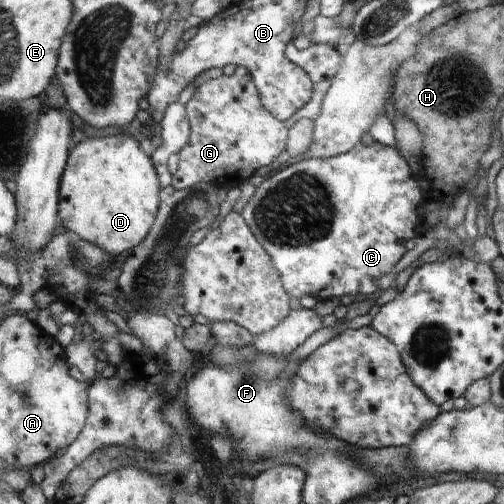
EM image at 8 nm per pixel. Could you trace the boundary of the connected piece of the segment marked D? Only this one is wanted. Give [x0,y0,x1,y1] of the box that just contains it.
[60,132,158,259]

